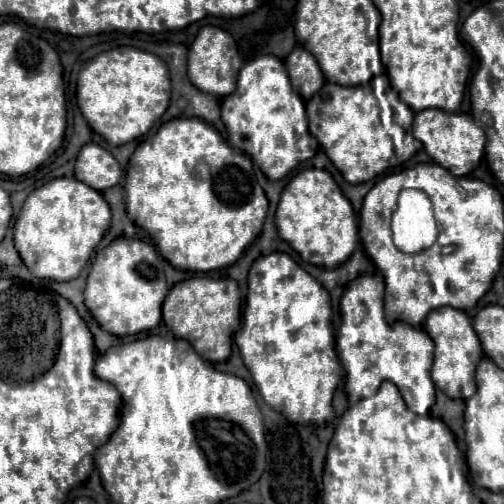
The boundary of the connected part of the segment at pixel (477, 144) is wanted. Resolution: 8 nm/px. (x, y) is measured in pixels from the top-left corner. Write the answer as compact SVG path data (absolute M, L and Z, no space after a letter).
M437 108L421 110L415 114L415 120L413 120L413 136L423 142L427 154L437 164L447 168L457 178L467 176L483 158L485 132L481 132L481 128L467 114L453 114Z

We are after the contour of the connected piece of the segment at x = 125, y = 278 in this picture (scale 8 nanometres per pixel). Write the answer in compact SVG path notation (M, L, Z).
M117 238L97 252L91 264L85 288L85 306L105 332L115 336L133 336L153 330L161 322L161 306L167 290L165 274L155 248L141 240Z

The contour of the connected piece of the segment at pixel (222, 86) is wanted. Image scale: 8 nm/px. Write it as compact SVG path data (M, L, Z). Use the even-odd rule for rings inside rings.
M205 26L199 30L195 42L189 48L189 70L187 70L187 76L195 88L213 94L217 98L225 98L233 94L233 88L237 84L237 72L241 70L241 66L243 60L237 52L237 44L227 32L215 26Z

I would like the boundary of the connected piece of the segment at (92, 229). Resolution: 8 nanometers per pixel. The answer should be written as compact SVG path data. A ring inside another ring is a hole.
M55 178L55 180L47 182L45 186L33 190L27 196L27 200L17 216L17 222L15 222L15 232L13 232L15 248L33 276L49 278L55 282L67 282L81 274L81 270L89 262L95 246L99 244L105 230L109 228L109 222L111 222L111 210L109 210L109 204L105 202L105 198L101 196L101 192L89 188L87 184L81 184L77 178Z

